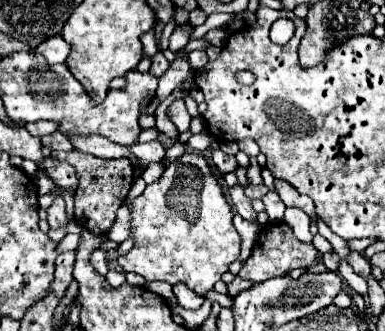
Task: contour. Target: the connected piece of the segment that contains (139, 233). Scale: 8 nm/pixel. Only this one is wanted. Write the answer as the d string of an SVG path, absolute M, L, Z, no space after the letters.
M186 152L178 160L166 162L162 178L148 184L132 202L130 216L134 246L126 256L118 258L118 264L124 272L136 272L148 282L184 282L204 296L240 256L242 238L232 224L232 206L200 152Z

